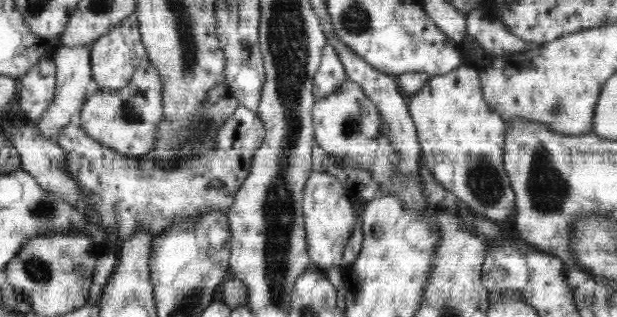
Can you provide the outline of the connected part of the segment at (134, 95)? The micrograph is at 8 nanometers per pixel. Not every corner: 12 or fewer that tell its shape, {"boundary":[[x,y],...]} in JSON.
{"boundary":[[141,62],[76,118],[125,156],[147,155],[163,118],[163,82]]}

